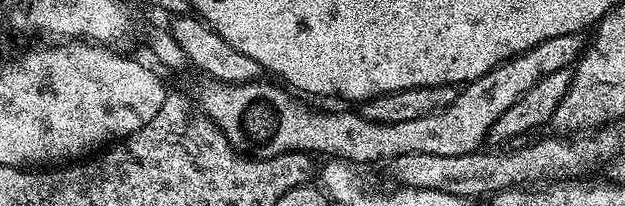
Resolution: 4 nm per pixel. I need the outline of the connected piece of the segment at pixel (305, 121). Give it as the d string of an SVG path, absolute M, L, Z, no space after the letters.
M579 34L545 38L545 42L462 85L456 91L454 102L445 106L445 110L425 114L425 118L413 118L410 122L369 122L369 118L358 111L335 113L307 109L294 100L296 97L286 87L278 83L266 84L263 78L244 84L223 84L208 79L197 95L197 103L236 150L256 160L268 160L286 152L320 152L323 158L362 166L375 164L378 160L390 162L401 154L469 154L484 147L493 122L497 122L497 118L501 118L525 90L537 86L545 74L557 74L557 70L571 68L582 56L584 47L584 37Z

